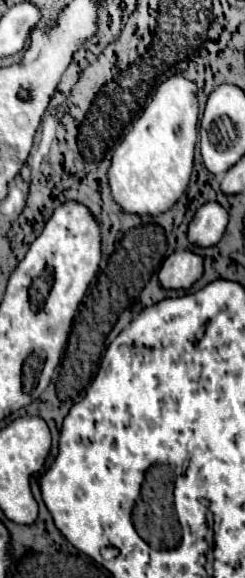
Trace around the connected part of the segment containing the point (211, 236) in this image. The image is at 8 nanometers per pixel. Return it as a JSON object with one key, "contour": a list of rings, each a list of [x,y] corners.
{"contour":[[[205,203],[189,223],[187,239],[197,247],[213,247],[227,227],[227,211],[219,203]]]}

